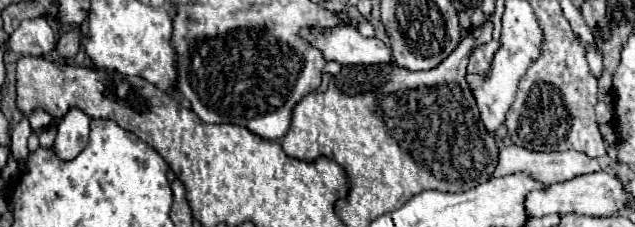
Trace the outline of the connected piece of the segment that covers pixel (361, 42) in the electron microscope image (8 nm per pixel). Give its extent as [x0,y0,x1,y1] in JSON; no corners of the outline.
[300,27,390,65]

